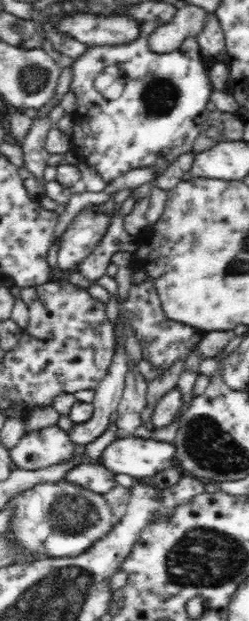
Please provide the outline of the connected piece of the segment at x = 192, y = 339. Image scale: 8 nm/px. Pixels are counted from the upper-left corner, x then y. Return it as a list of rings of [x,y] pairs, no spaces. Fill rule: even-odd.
[[[150,279],[142,282],[142,285],[132,286],[130,296],[123,302],[121,310],[135,336],[140,340],[142,360],[150,362],[154,368],[166,371],[171,368],[170,364],[174,360],[186,360],[187,356],[198,348],[204,335],[196,327],[178,323],[176,320],[170,320],[168,316],[164,316],[158,291]]]

